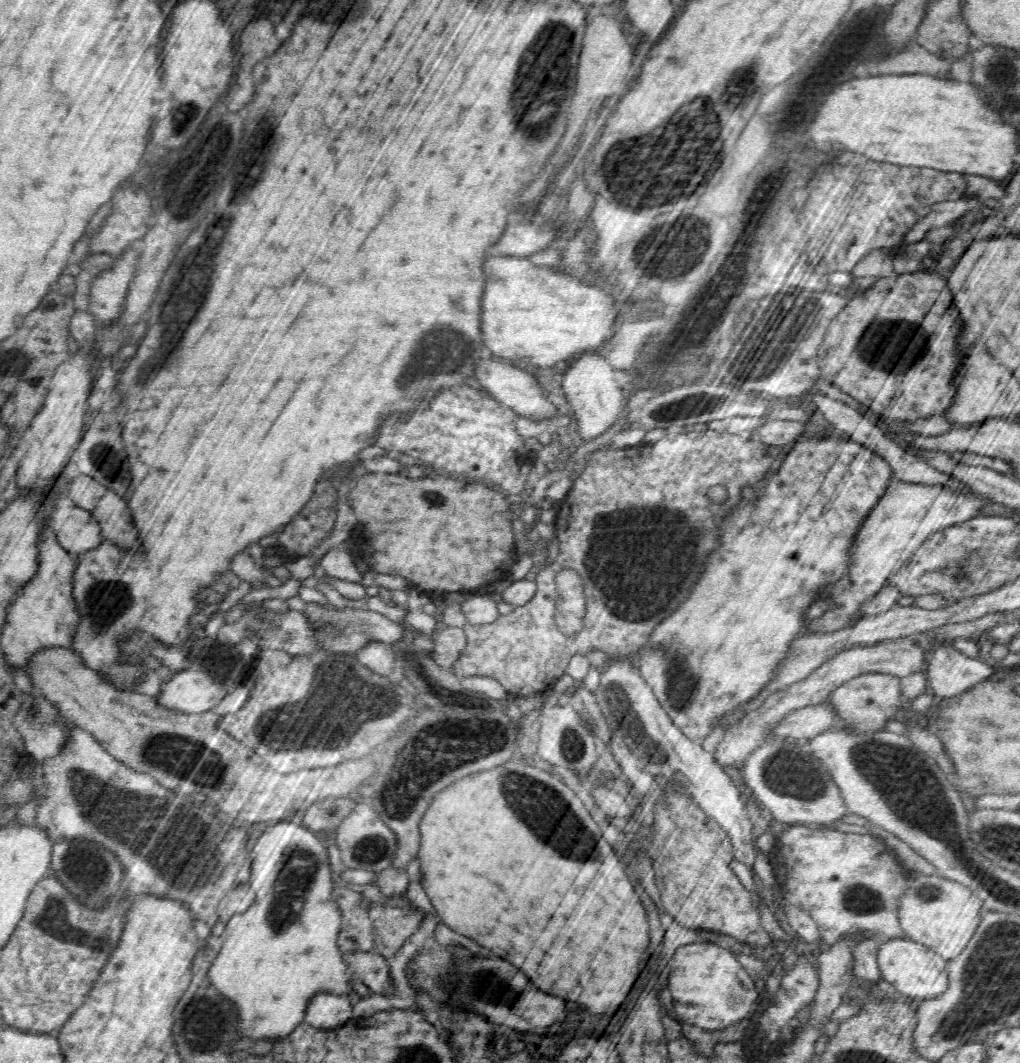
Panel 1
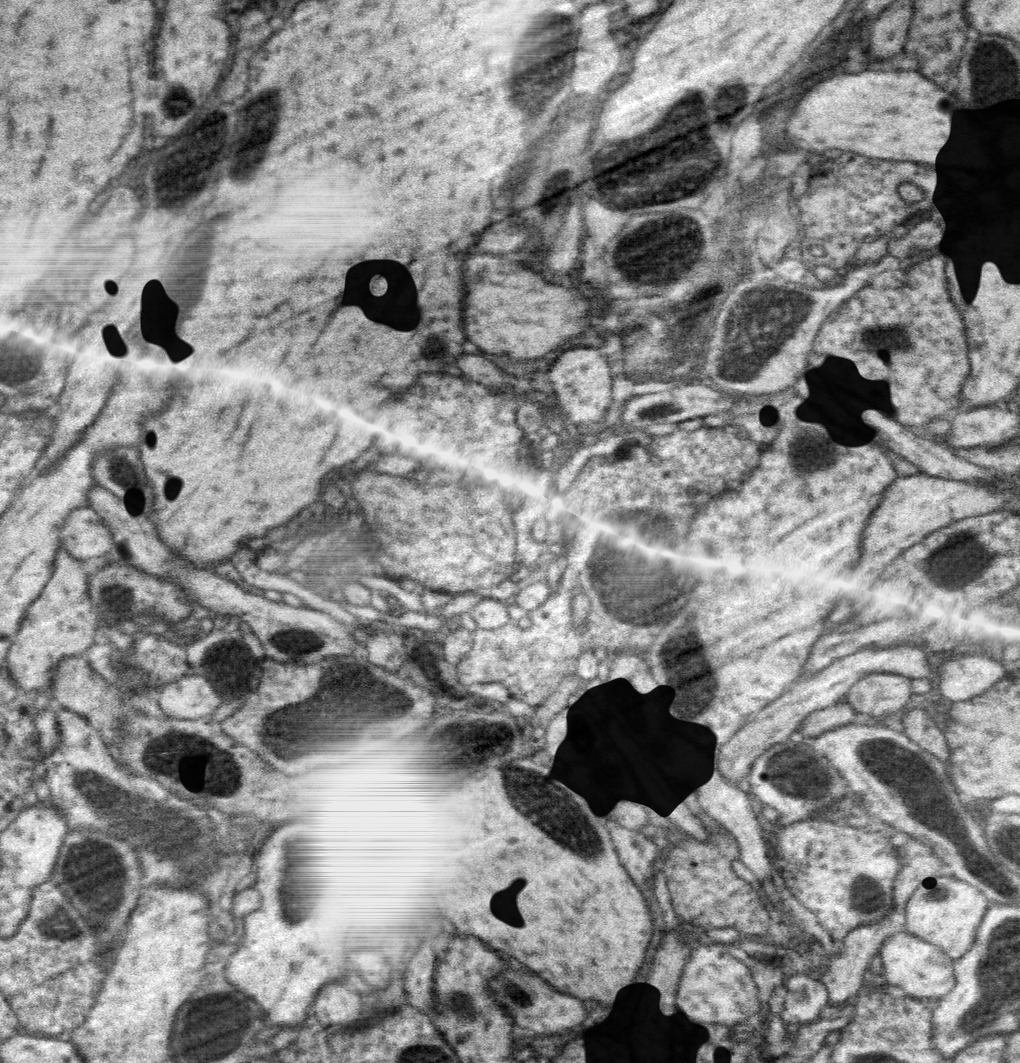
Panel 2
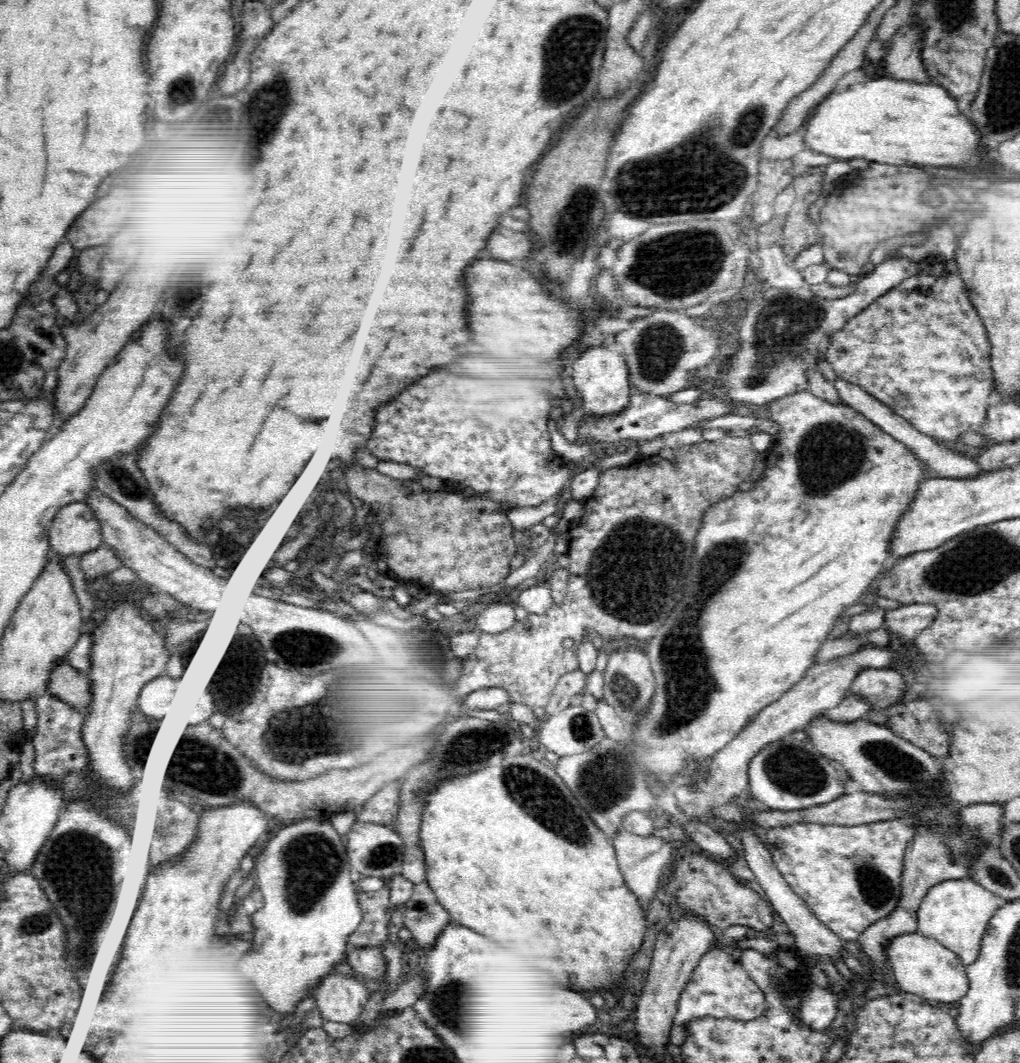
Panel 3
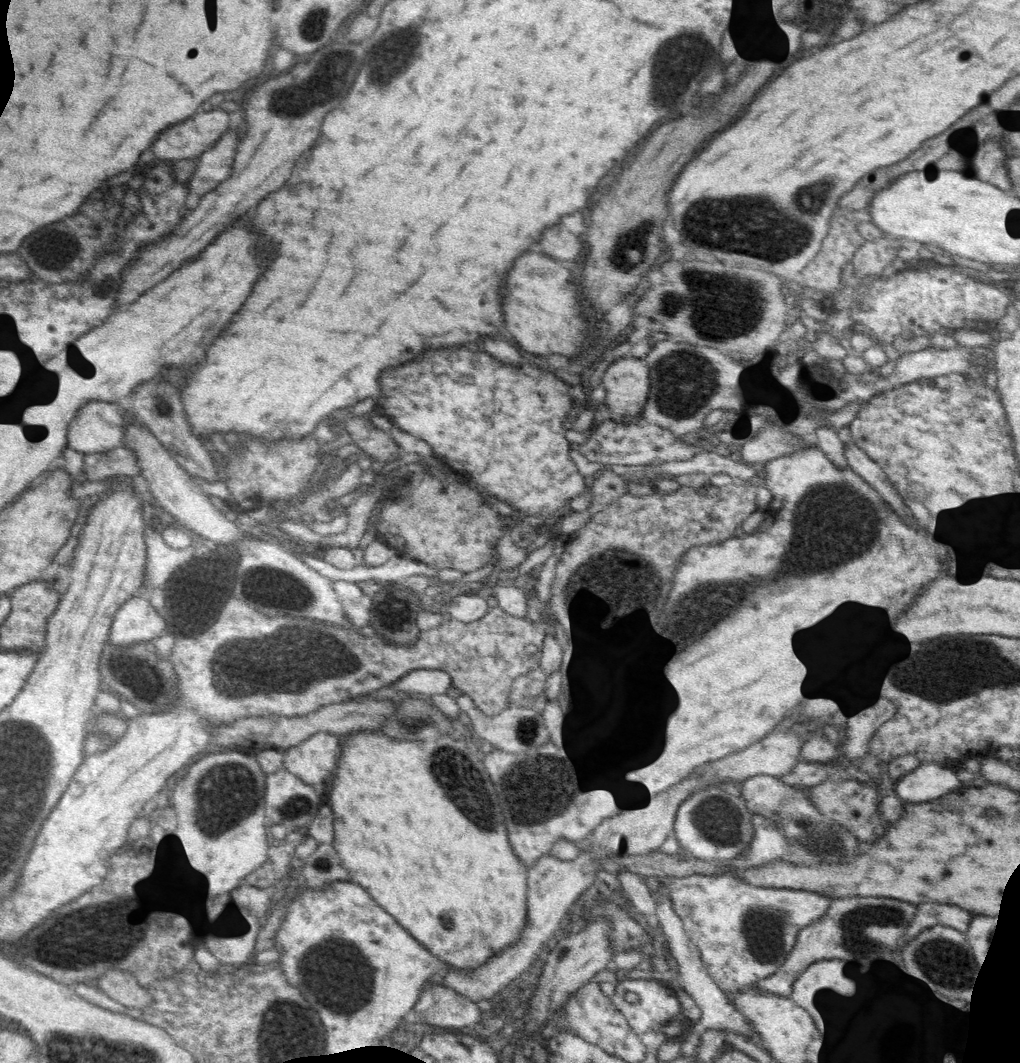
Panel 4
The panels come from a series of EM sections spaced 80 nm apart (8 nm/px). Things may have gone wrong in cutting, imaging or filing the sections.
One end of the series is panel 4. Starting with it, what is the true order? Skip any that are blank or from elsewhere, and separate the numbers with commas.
4, 3, 2, 1

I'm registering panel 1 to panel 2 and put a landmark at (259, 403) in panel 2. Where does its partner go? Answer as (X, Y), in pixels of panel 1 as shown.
(250, 403)

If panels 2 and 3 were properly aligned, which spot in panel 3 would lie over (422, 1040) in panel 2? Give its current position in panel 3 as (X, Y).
(426, 1042)

